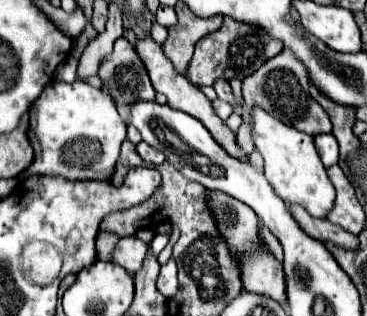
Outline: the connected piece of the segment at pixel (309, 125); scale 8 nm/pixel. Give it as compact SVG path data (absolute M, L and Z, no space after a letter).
M283 49L281 55L275 55L271 61L265 61L259 71L243 79L243 99L249 109L259 105L283 123L293 125L295 129L305 131L309 135L331 133L329 117L309 93L309 79L303 63L297 63L297 59L293 59L293 53L287 49Z

